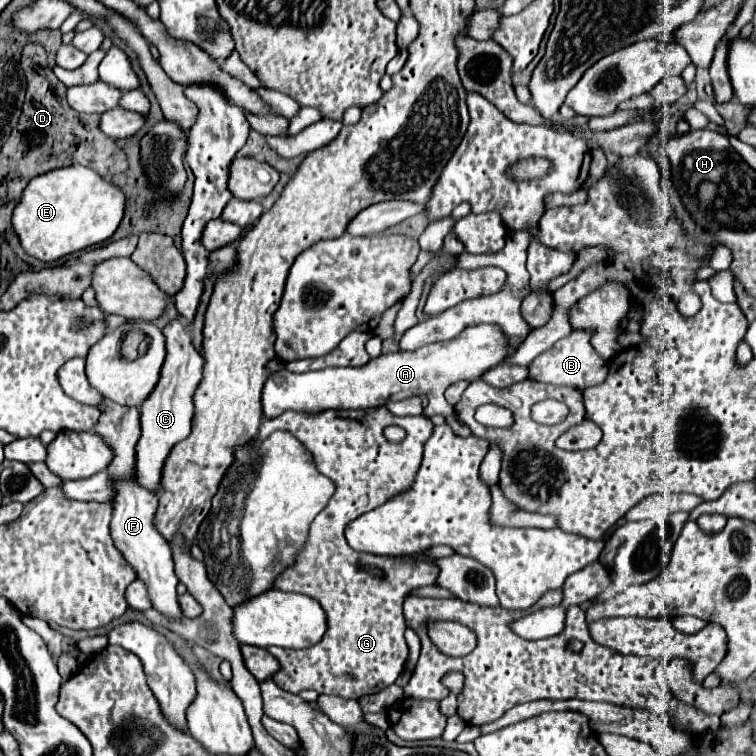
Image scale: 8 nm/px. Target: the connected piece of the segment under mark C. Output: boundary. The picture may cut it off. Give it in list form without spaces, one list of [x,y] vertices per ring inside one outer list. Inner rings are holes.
[[[180,318],[170,320],[162,334],[166,336],[166,360],[160,370],[160,380],[150,392],[150,398],[146,398],[140,406],[140,424],[142,424],[142,436],[138,440],[138,452],[136,452],[136,474],[142,486],[148,490],[160,492],[160,472],[164,466],[164,460],[172,446],[180,440],[184,440],[190,434],[190,420],[192,420],[192,394],[202,378],[202,356],[192,344],[190,334],[186,332],[186,326],[180,322]]]

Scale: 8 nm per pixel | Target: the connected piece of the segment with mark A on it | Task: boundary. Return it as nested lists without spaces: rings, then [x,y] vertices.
[[[478,324],[472,328],[466,328],[462,334],[458,334],[452,340],[438,342],[438,344],[428,344],[412,352],[392,352],[392,354],[382,354],[374,360],[370,360],[366,366],[358,368],[324,368],[324,370],[314,370],[314,372],[304,372],[304,374],[294,374],[288,370],[280,370],[268,376],[264,390],[262,390],[262,410],[264,418],[272,420],[278,418],[280,414],[294,410],[294,412],[322,412],[326,408],[334,410],[358,410],[358,408],[374,408],[380,404],[386,404],[390,400],[404,400],[410,396],[428,396],[430,404],[424,408],[424,416],[432,418],[436,414],[448,418],[448,402],[444,398],[444,390],[458,382],[458,380],[476,380],[480,378],[486,370],[494,368],[496,364],[502,362],[510,354],[508,342],[504,334],[498,330],[494,324]]]

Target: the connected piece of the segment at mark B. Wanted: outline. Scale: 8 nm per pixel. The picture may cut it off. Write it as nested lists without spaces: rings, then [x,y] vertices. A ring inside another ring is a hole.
[[[572,330],[566,338],[558,340],[552,350],[546,350],[544,356],[538,356],[532,362],[532,378],[538,382],[554,384],[554,386],[570,386],[578,390],[586,390],[598,386],[606,378],[606,370],[598,370],[598,354],[590,344],[590,330]]]

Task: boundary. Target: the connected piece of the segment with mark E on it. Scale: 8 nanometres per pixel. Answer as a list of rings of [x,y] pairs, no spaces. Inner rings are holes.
[[[74,164],[40,174],[28,182],[12,212],[12,226],[26,254],[54,262],[66,254],[108,240],[124,216],[122,192],[94,170]]]

